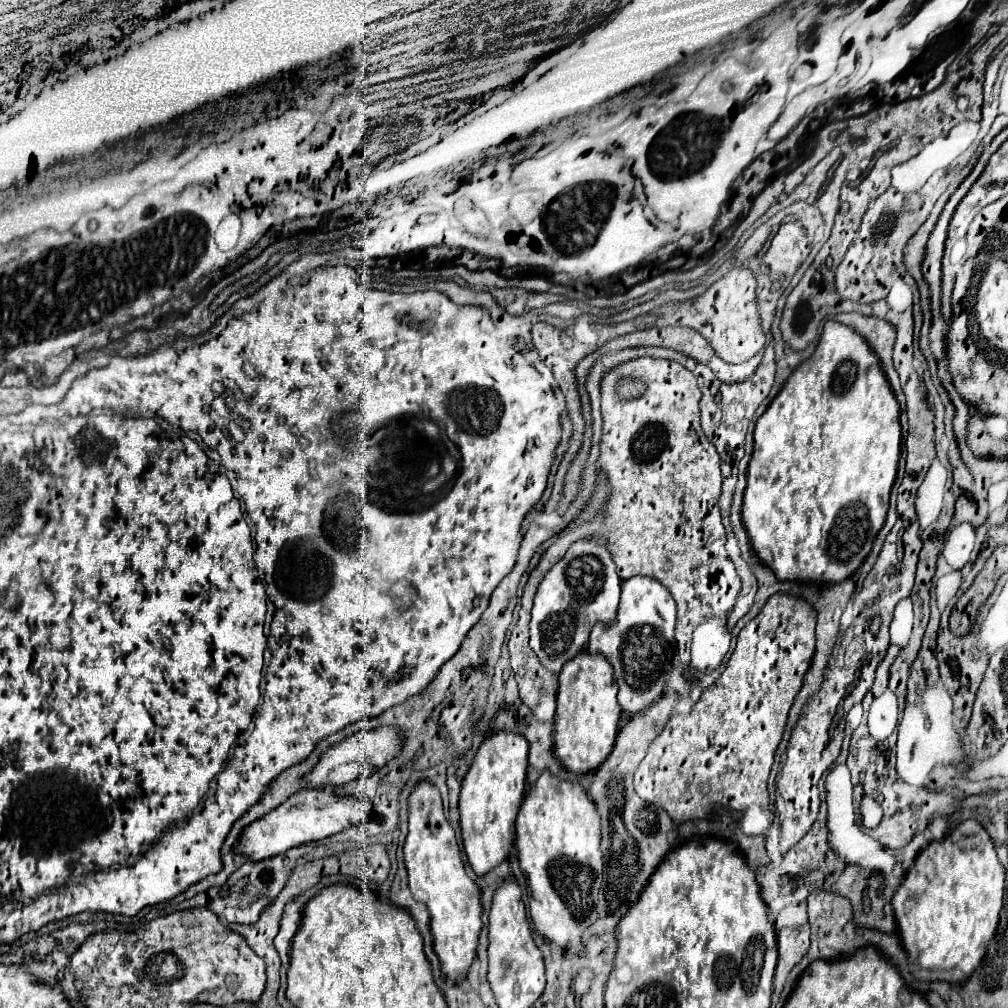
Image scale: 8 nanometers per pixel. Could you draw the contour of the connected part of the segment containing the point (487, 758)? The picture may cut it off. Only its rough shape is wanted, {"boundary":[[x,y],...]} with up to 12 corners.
{"boundary":[[521,734],[481,742],[461,782],[463,848],[477,876],[513,846],[525,794]]}

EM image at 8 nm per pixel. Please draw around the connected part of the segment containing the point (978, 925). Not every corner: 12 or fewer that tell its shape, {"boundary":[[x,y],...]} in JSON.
{"boundary":[[965,820],[927,844],[891,904],[917,980],[965,982],[1005,870]]}

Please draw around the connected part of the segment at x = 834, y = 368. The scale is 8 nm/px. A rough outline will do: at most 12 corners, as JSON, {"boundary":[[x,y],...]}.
{"boundary":[[825,320],[759,416],[743,524],[779,580],[849,578],[899,402]]}

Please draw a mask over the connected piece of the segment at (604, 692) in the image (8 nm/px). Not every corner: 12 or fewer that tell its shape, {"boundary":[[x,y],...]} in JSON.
{"boundary":[[587,650],[559,674],[555,754],[575,774],[611,754],[613,666]]}

